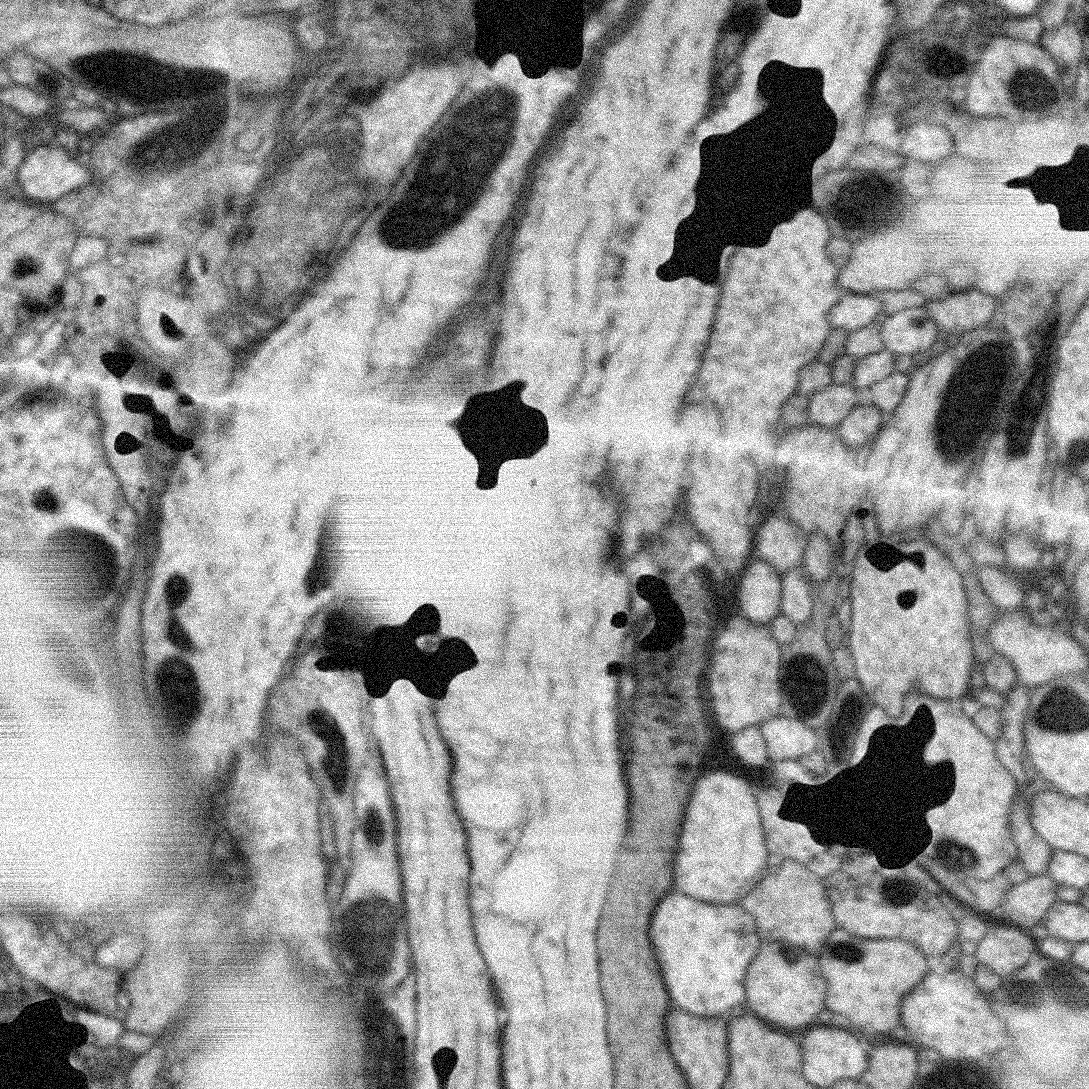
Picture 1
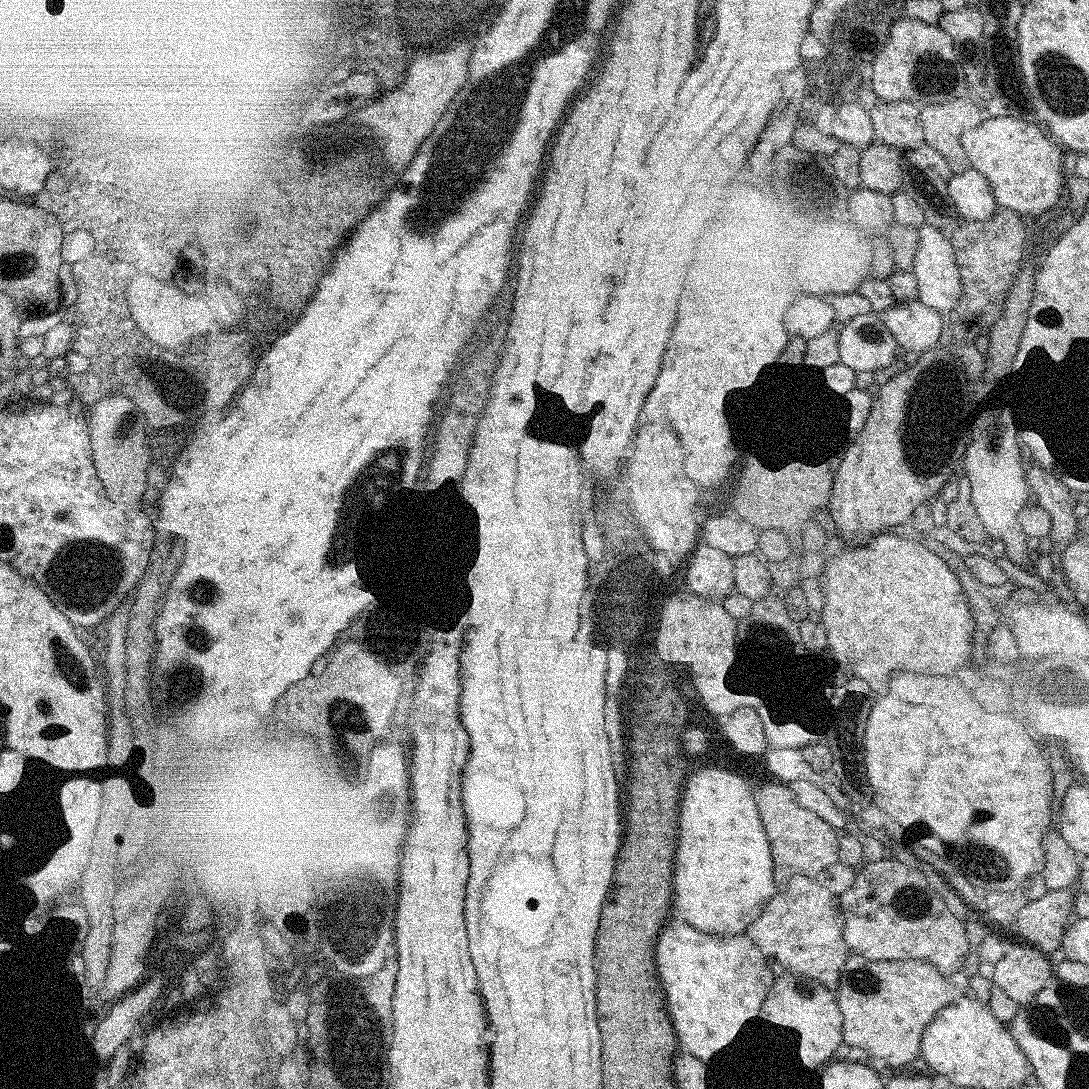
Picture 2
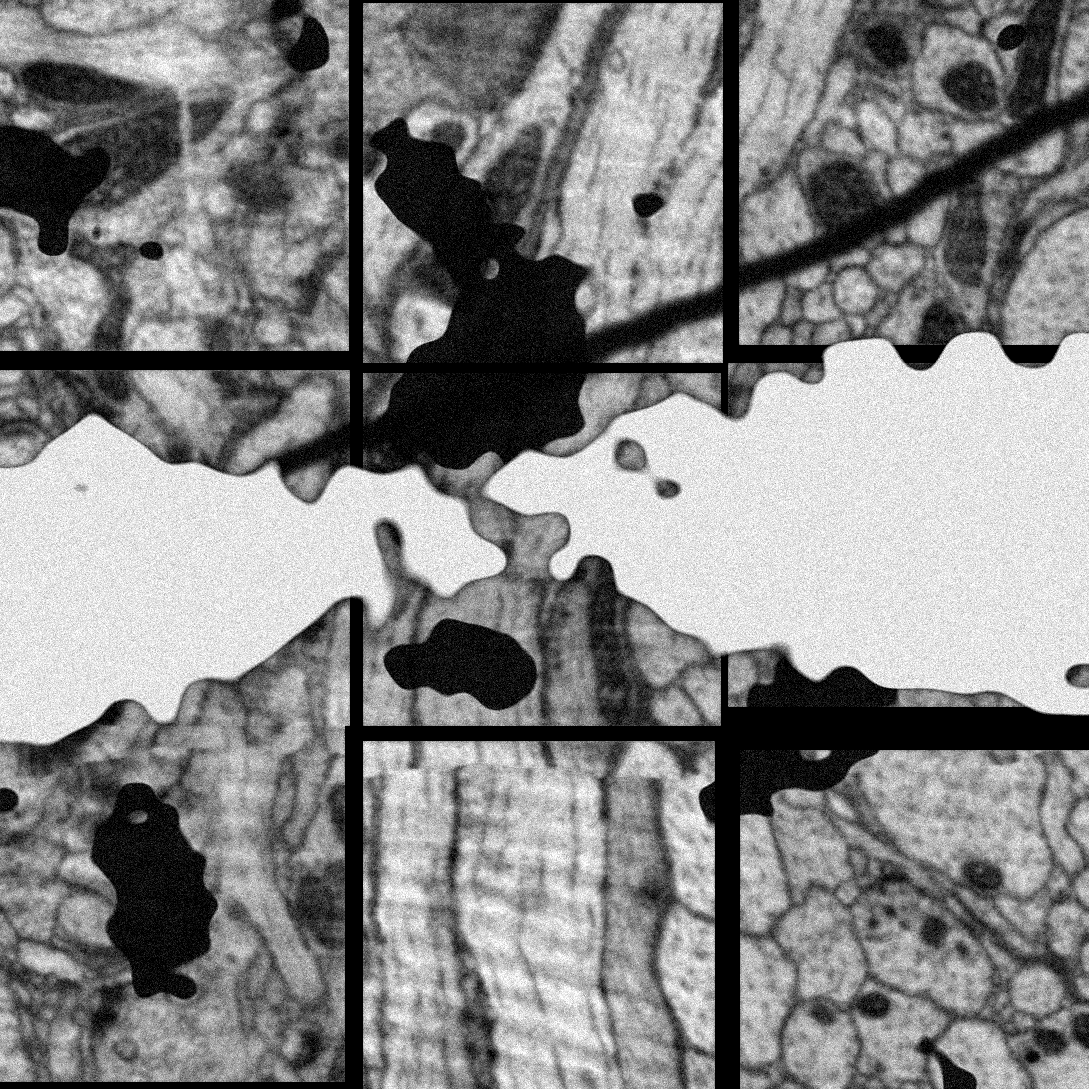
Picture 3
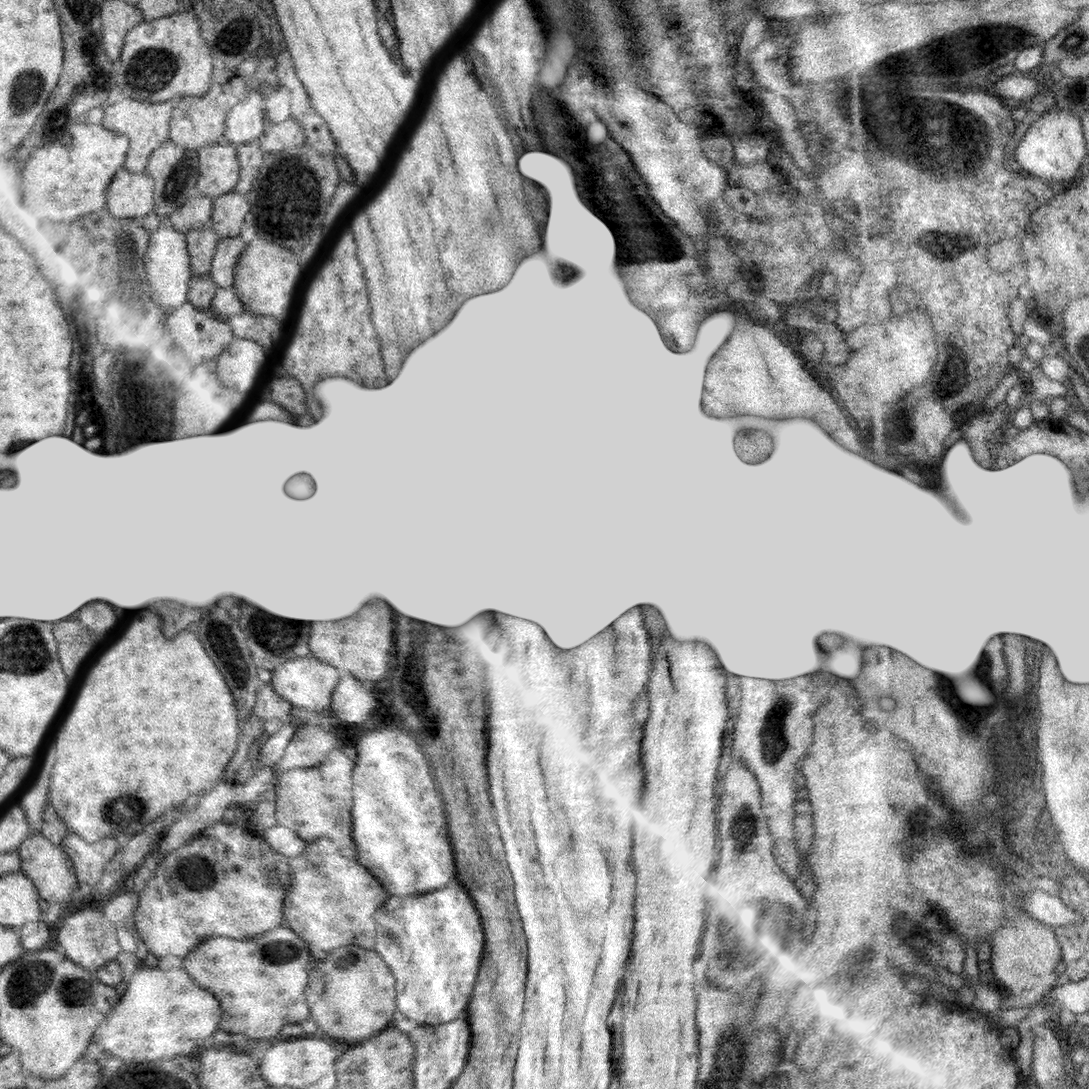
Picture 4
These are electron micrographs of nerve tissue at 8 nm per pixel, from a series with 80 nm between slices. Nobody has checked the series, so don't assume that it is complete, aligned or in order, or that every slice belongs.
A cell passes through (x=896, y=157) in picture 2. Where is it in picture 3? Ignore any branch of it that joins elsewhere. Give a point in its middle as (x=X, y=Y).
(x=907, y=180)

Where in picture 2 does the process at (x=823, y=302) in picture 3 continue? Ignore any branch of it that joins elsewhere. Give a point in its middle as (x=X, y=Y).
(x=825, y=350)

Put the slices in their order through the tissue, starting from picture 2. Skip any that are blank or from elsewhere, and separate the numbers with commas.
2, 1, 4, 3

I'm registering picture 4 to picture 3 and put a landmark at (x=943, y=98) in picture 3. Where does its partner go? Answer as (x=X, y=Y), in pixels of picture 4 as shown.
(x=182, y=77)

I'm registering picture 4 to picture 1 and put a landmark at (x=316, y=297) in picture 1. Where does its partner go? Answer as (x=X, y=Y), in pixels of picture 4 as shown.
(x=747, y=308)

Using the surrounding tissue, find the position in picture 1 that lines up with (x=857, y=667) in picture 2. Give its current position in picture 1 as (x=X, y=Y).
(x=880, y=699)

